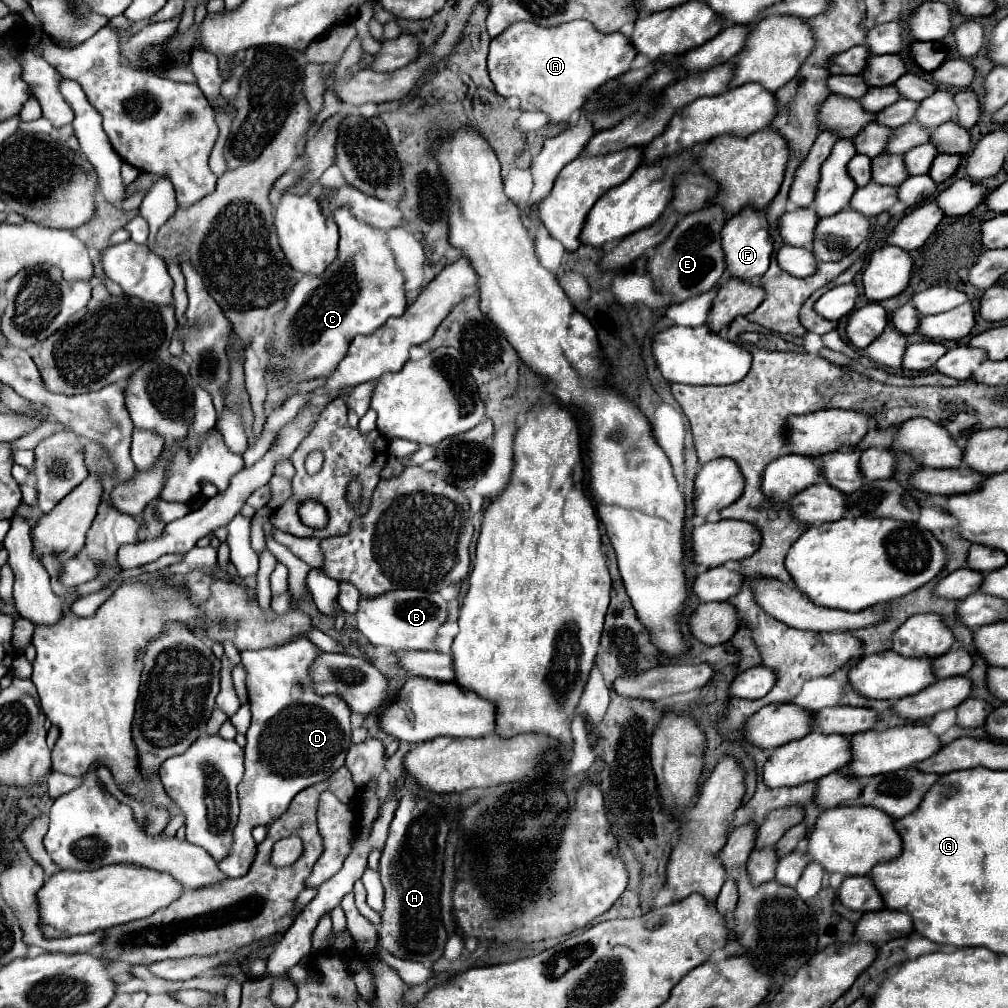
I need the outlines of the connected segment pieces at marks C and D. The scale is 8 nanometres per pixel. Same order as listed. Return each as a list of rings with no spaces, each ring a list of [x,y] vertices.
[[[336,211],[334,221],[340,229],[338,259],[326,273],[318,277],[304,275],[292,287],[268,345],[272,371],[280,375],[280,385],[290,387],[286,399],[300,393],[298,385],[302,381],[330,375],[344,359],[354,335],[374,333],[390,317],[400,317],[406,309],[404,277],[386,245],[386,235],[354,219],[350,211]]]
[[[302,637],[294,639],[294,643],[286,643],[282,647],[270,647],[262,651],[242,651],[242,667],[246,671],[246,689],[250,699],[250,711],[252,711],[252,725],[246,733],[246,773],[244,779],[238,785],[238,797],[240,797],[240,817],[234,827],[234,841],[230,847],[230,853],[226,859],[218,863],[218,869],[230,877],[242,877],[248,873],[254,855],[256,855],[256,841],[252,837],[252,829],[256,825],[270,825],[274,819],[278,819],[290,805],[290,801],[300,793],[302,789],[320,783],[328,779],[332,773],[336,773],[346,759],[346,753],[350,749],[350,709],[342,699],[336,695],[316,695],[312,687],[312,679],[308,673],[310,661],[314,661],[320,655],[318,647]]]

